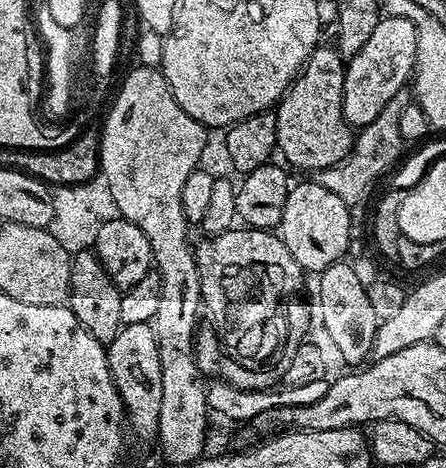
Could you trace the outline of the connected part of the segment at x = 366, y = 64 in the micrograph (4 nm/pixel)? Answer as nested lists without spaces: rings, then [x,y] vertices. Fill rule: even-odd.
[[[382,17],[375,27],[375,32],[368,37],[367,44],[360,49],[359,54],[347,62],[345,67],[345,91],[343,92],[343,110],[350,127],[360,128],[371,124],[379,112],[395,96],[395,92],[406,89],[407,83],[414,77],[417,65],[417,24],[410,18]]]

